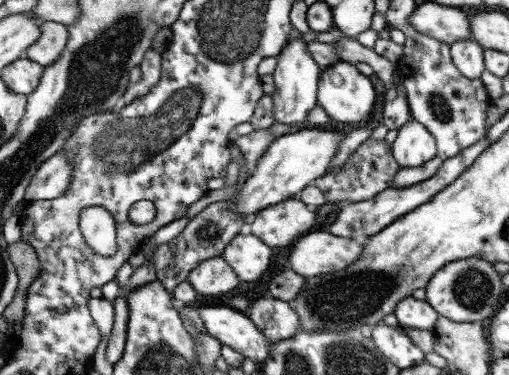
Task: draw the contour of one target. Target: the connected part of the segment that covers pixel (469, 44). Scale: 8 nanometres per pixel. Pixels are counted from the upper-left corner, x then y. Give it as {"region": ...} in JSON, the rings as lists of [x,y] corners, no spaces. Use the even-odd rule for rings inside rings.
{"region":[[[472,38],[449,44],[449,55],[452,64],[466,78],[478,79],[484,72],[483,48]]]}

